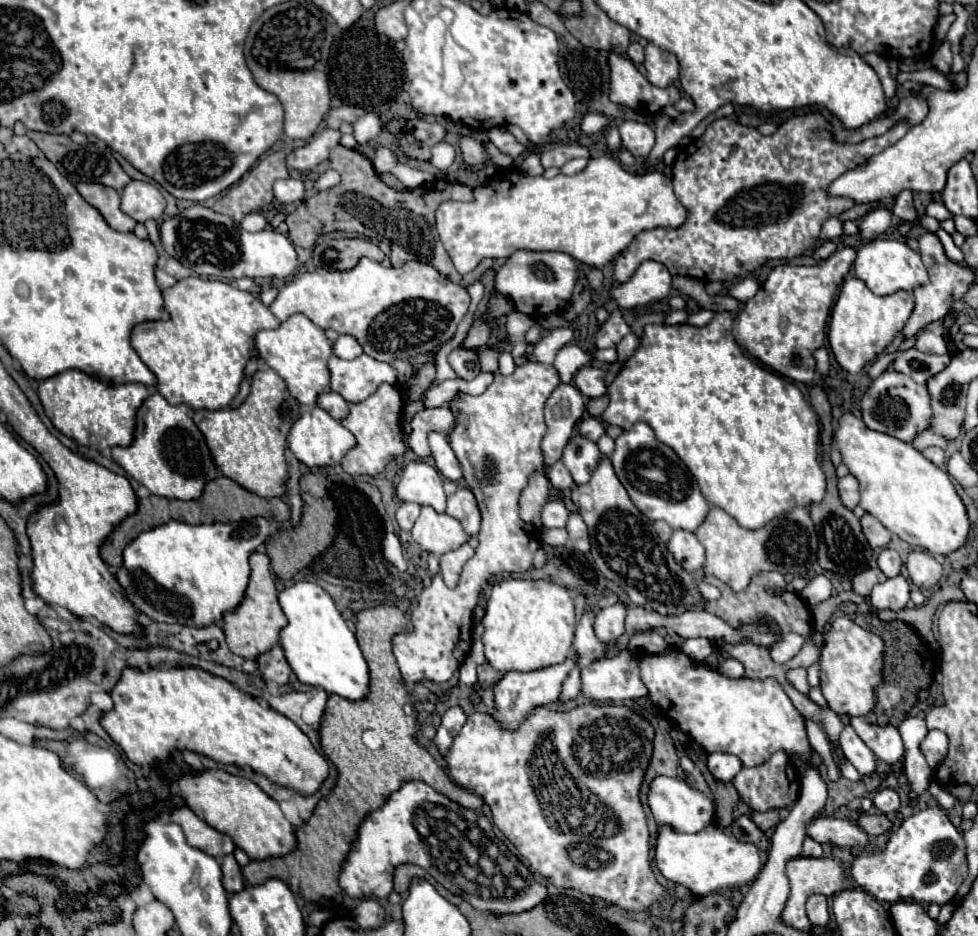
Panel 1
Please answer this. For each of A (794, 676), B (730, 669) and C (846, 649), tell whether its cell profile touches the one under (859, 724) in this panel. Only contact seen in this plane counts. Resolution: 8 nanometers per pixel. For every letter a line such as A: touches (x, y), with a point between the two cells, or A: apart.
A: apart
B: apart
C: touches (858, 715)

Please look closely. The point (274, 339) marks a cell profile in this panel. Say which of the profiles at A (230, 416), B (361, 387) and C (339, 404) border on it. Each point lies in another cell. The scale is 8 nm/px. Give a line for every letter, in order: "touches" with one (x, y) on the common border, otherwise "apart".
A: touches (284, 383)
B: touches (328, 372)
C: touches (320, 393)

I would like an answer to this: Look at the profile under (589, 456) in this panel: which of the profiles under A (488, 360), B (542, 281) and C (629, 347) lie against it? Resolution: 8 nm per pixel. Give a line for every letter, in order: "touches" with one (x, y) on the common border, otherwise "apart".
A: apart
B: apart
C: apart

